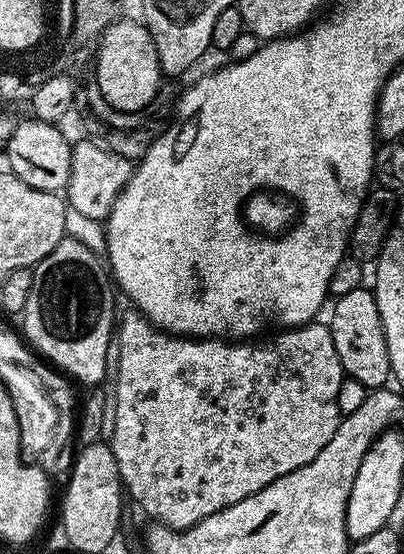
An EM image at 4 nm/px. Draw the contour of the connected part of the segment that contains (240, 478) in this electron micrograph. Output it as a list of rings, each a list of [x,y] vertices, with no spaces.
[[[131,313],[119,320],[118,338],[120,340],[120,359],[118,360],[118,377],[114,381],[114,390],[118,397],[118,414],[114,417],[114,433],[110,436],[110,446],[114,457],[118,461],[118,469],[120,470],[120,481],[125,492],[132,494],[132,499],[152,518],[152,521],[166,525],[172,531],[185,531],[194,525],[198,525],[198,521],[202,521],[206,517],[210,517],[214,513],[218,513],[222,509],[226,509],[230,505],[234,505],[238,501],[242,501],[246,497],[250,497],[254,493],[258,493],[258,489],[266,489],[266,485],[270,485],[278,477],[286,477],[286,473],[294,473],[294,469],[298,469],[302,465],[306,465],[310,461],[314,461],[314,457],[318,457],[318,453],[322,453],[322,449],[326,449],[326,445],[334,437],[334,433],[338,429],[342,418],[338,409],[338,389],[342,385],[342,381],[346,377],[342,365],[338,361],[338,349],[334,349],[334,337],[332,336],[331,326],[327,322],[313,321],[305,323],[303,327],[289,327],[281,330],[281,335],[276,335],[273,339],[268,339],[265,343],[256,343],[260,341],[229,341],[224,337],[185,337],[183,335],[169,335],[168,332],[155,327],[150,320],[142,314]]]

